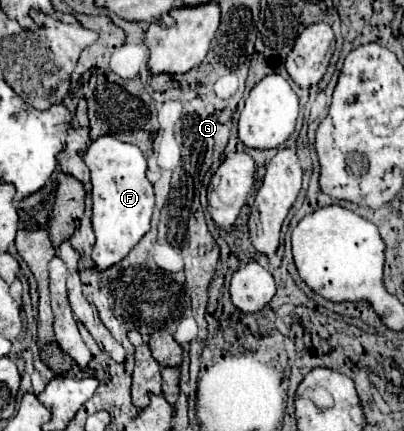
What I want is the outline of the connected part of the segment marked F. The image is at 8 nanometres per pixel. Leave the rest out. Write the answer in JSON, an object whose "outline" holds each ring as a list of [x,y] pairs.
{"outline":[[[100,136],[88,146],[84,162],[92,174],[92,228],[96,234],[92,260],[98,270],[106,270],[118,264],[150,230],[154,190],[146,178],[146,158],[134,144]]]}

